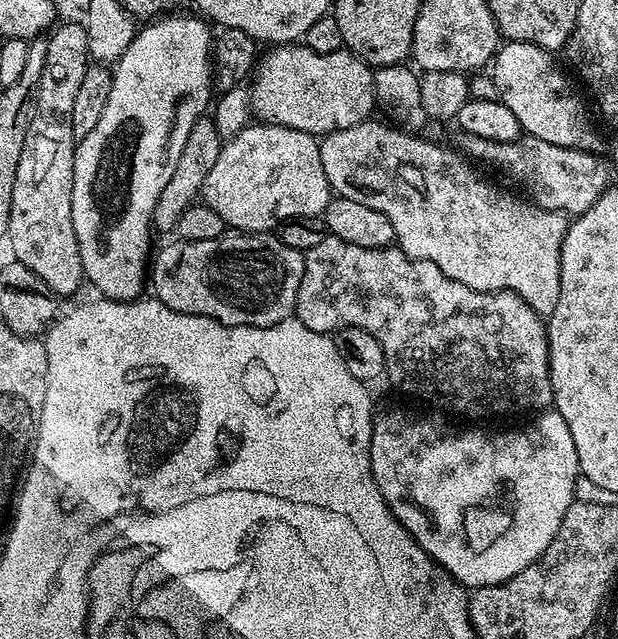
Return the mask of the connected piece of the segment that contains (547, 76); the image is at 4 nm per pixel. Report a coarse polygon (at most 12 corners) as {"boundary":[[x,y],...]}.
{"boundary":[[504,42],[499,99],[526,134],[594,152],[599,135],[552,52]]}

